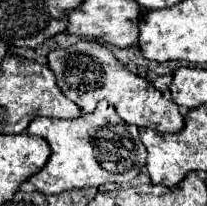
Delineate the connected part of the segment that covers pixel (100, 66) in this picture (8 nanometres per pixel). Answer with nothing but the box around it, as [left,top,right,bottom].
[48,40,184,134]

